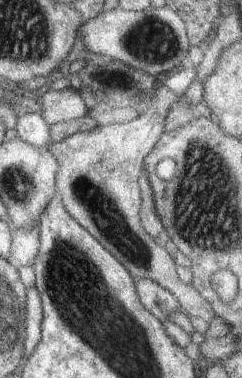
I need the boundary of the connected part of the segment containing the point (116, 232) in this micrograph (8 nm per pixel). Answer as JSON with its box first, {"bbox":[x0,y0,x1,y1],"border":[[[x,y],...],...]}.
{"bbox":[48,84,216,322],"border":[[[159,84],[149,109],[141,111],[136,119],[74,133],[64,141],[51,142],[48,149],[59,164],[57,194],[68,214],[112,253],[134,280],[146,279],[158,283],[163,289],[171,291],[187,315],[210,322],[216,315],[212,304],[195,288],[179,279],[174,259],[144,231],[139,216],[142,191],[138,179],[142,166],[148,153],[154,150],[158,139],[165,133],[169,108],[182,97],[168,88],[168,85]]]}

